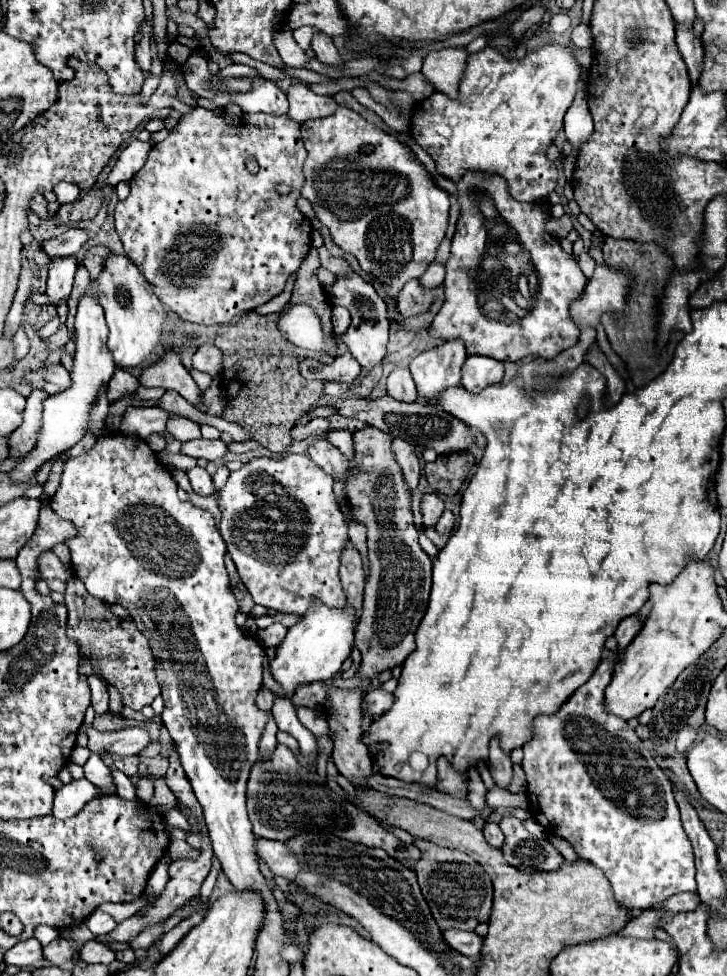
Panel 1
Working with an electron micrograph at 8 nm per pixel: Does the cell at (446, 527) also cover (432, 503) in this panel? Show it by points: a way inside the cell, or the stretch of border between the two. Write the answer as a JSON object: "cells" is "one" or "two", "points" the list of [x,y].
{"cells":"two","points":[[434,527],[438,523],[438,520],[442,517],[442,514],[447,509]]}

